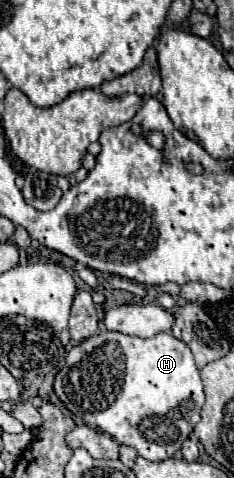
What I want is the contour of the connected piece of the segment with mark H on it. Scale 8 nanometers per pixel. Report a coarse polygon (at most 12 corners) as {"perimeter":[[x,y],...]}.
{"perimeter":[[101,329],[53,389],[147,461],[173,457],[205,403],[171,333]]}

